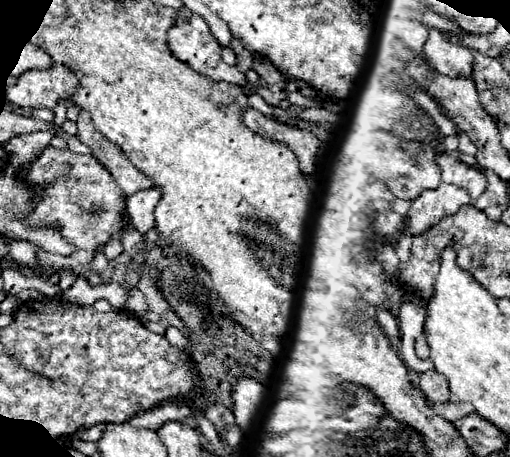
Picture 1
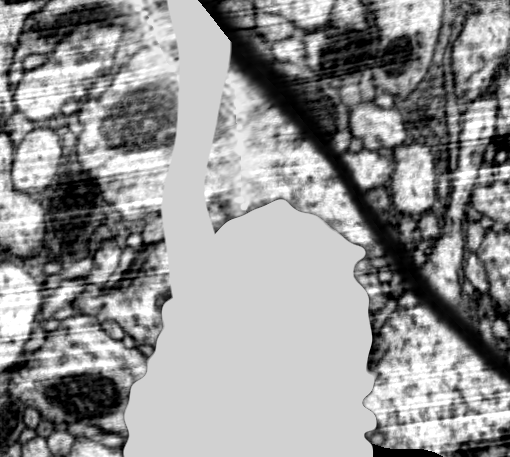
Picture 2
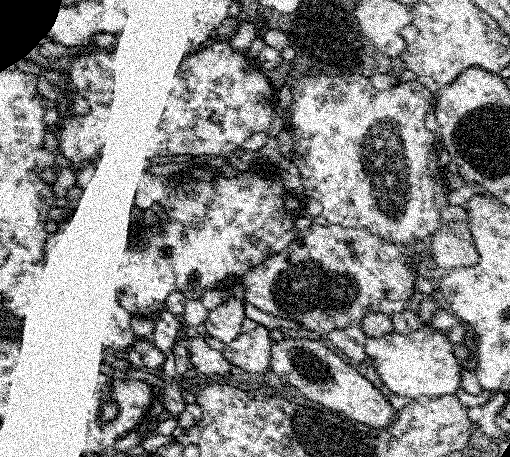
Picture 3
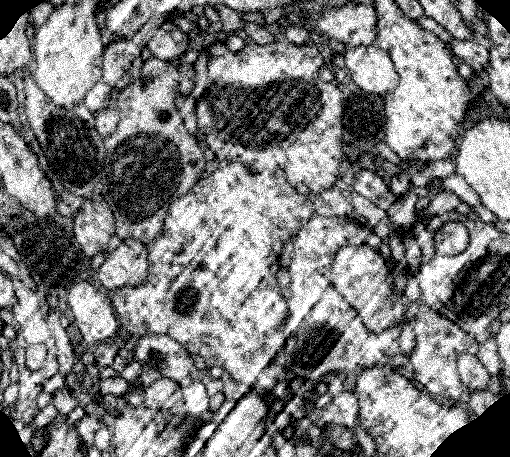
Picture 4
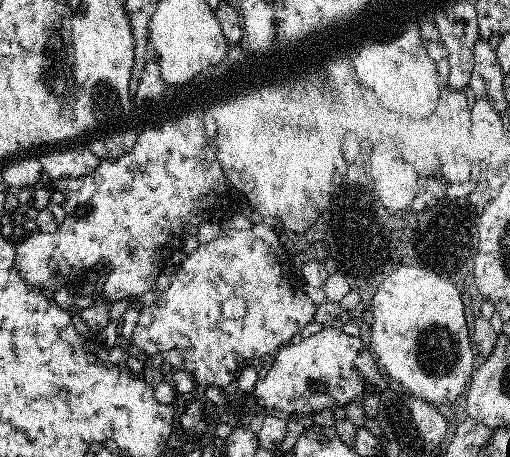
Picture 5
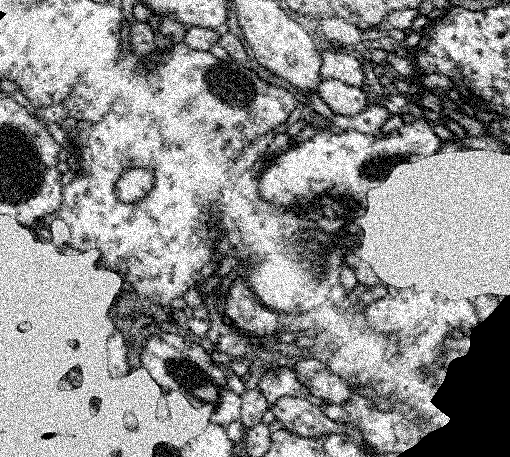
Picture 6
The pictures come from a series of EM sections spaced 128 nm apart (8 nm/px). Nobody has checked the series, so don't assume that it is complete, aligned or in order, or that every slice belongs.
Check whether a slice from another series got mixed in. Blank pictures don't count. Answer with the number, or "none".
1

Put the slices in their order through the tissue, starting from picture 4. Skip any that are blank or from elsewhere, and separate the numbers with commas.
4, 2, 5, 3, 6

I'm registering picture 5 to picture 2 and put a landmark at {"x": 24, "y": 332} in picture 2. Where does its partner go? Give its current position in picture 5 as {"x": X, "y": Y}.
{"x": 391, "y": 338}

